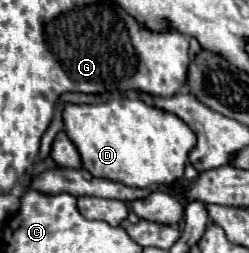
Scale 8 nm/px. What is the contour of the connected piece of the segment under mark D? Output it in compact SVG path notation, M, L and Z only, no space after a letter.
M128 96L98 104L64 104L62 122L82 158L82 168L96 178L126 182L134 188L162 186L182 178L188 152L196 146L196 134L178 116Z

